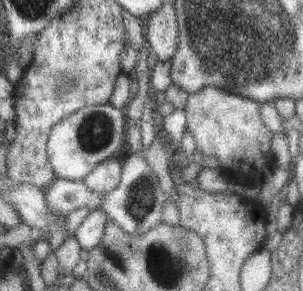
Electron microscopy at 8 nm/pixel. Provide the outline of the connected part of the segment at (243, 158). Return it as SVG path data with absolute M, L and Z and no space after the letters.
M208 86L189 93L183 110L185 130L189 130L189 138L195 142L195 151L205 158L216 158L220 170L245 174L245 178L265 178L275 166L269 152L272 132L261 122L258 102Z

